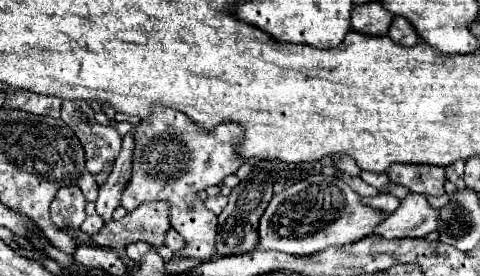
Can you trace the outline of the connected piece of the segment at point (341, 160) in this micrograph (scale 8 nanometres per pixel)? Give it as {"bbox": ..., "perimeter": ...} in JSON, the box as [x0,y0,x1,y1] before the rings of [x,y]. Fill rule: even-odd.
{"bbox":[332,155,362,177],"perimeter":[[[336,155],[336,157],[332,157],[332,159],[334,159],[336,167],[338,167],[338,169],[342,169],[346,175],[360,177],[362,169],[360,169],[360,167],[354,163],[354,159],[352,159],[352,157],[348,157],[348,155]]]}

